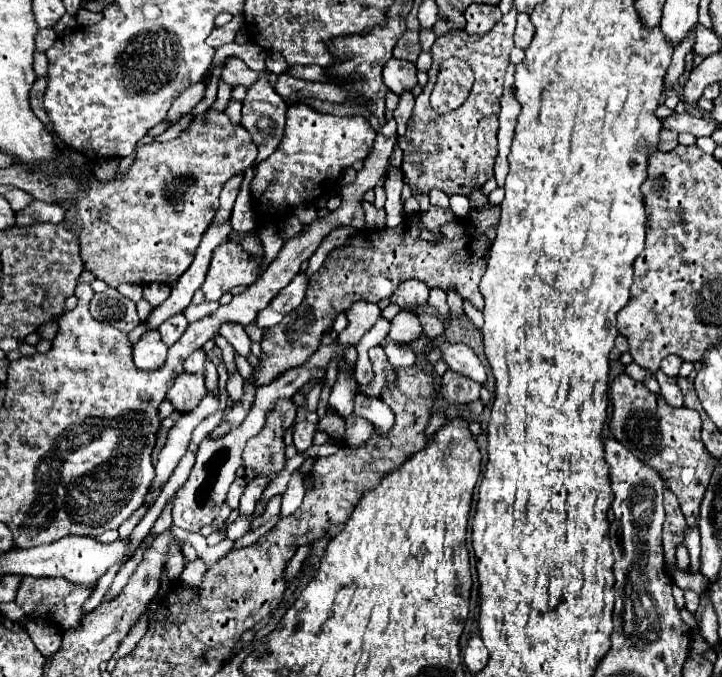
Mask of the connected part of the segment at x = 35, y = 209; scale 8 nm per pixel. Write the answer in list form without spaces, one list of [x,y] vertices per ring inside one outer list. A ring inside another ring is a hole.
[[[31,202],[31,206],[27,206],[25,210],[21,210],[21,214],[17,214],[17,226],[29,226],[35,222],[51,222],[51,224],[61,224],[65,220],[65,210],[53,204],[45,204],[45,202]]]

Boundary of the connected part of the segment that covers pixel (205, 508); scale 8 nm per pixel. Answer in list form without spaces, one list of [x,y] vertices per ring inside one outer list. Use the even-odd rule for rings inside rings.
[[[333,344],[321,346],[317,350],[317,354],[313,354],[313,358],[309,358],[309,362],[305,362],[305,366],[299,366],[297,370],[287,370],[285,374],[281,374],[281,378],[275,378],[275,382],[271,382],[269,386],[257,388],[257,396],[255,396],[253,408],[249,410],[245,422],[237,430],[231,430],[229,434],[225,434],[225,438],[219,438],[217,442],[203,440],[199,444],[197,462],[195,462],[193,470],[191,470],[187,482],[181,486],[181,490],[179,490],[177,498],[175,498],[173,524],[177,528],[189,530],[189,532],[199,532],[205,524],[211,524],[217,518],[219,508],[225,502],[225,496],[229,492],[229,486],[235,480],[235,472],[243,466],[241,452],[243,452],[247,440],[261,432],[261,426],[265,424],[265,414],[273,408],[273,402],[277,402],[277,398],[293,398],[293,394],[303,384],[307,384],[317,370],[325,370],[327,368],[327,364],[331,362],[333,356],[335,356],[335,346]]]

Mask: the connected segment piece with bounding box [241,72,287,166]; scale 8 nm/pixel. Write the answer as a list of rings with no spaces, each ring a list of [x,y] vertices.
[[[265,72],[257,74],[255,84],[247,90],[247,96],[243,100],[241,120],[259,150],[255,166],[269,158],[279,146],[285,130],[285,112],[287,104],[281,102],[281,96],[273,90],[269,76]]]

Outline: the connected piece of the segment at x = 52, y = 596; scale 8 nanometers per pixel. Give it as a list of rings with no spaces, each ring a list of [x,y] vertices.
[[[23,576],[21,588],[17,592],[17,606],[23,608],[23,612],[29,618],[49,622],[57,628],[65,630],[77,630],[83,620],[83,604],[85,600],[93,594],[93,590],[85,590],[83,586],[77,586],[65,578],[33,578],[33,576]]]

